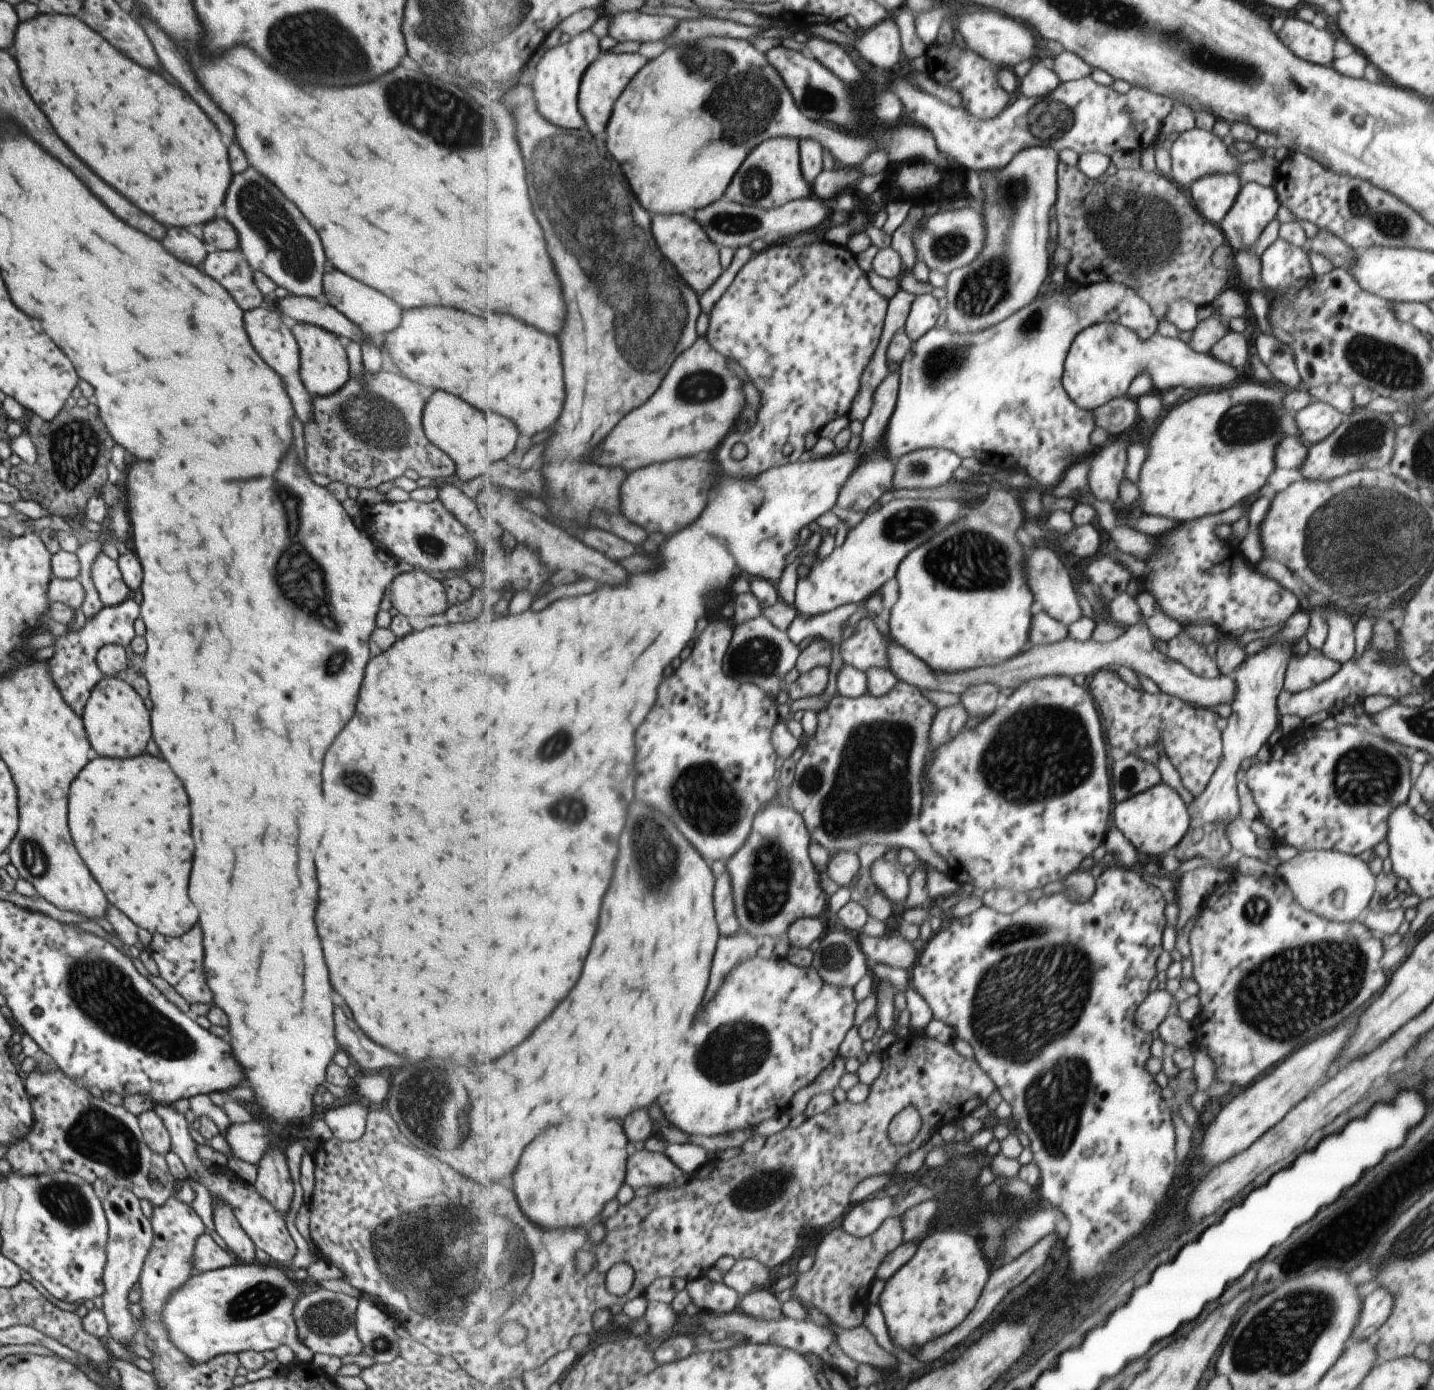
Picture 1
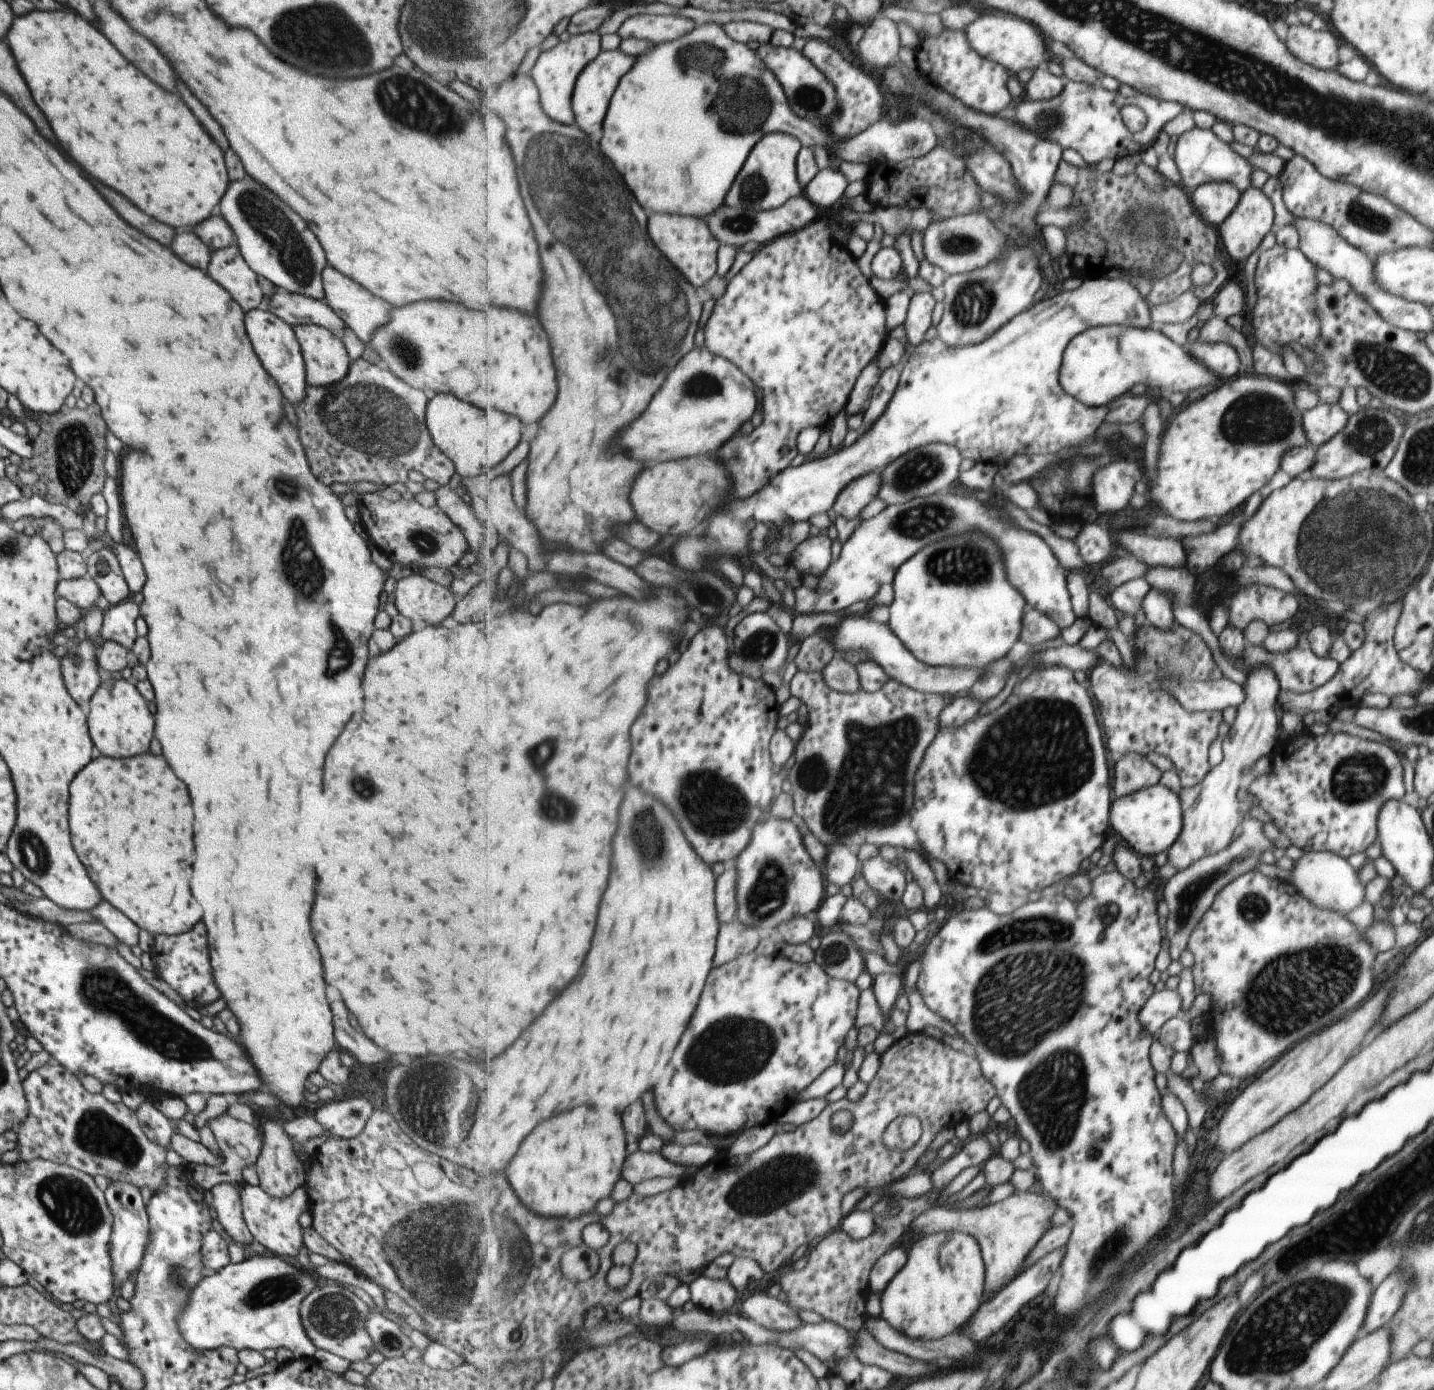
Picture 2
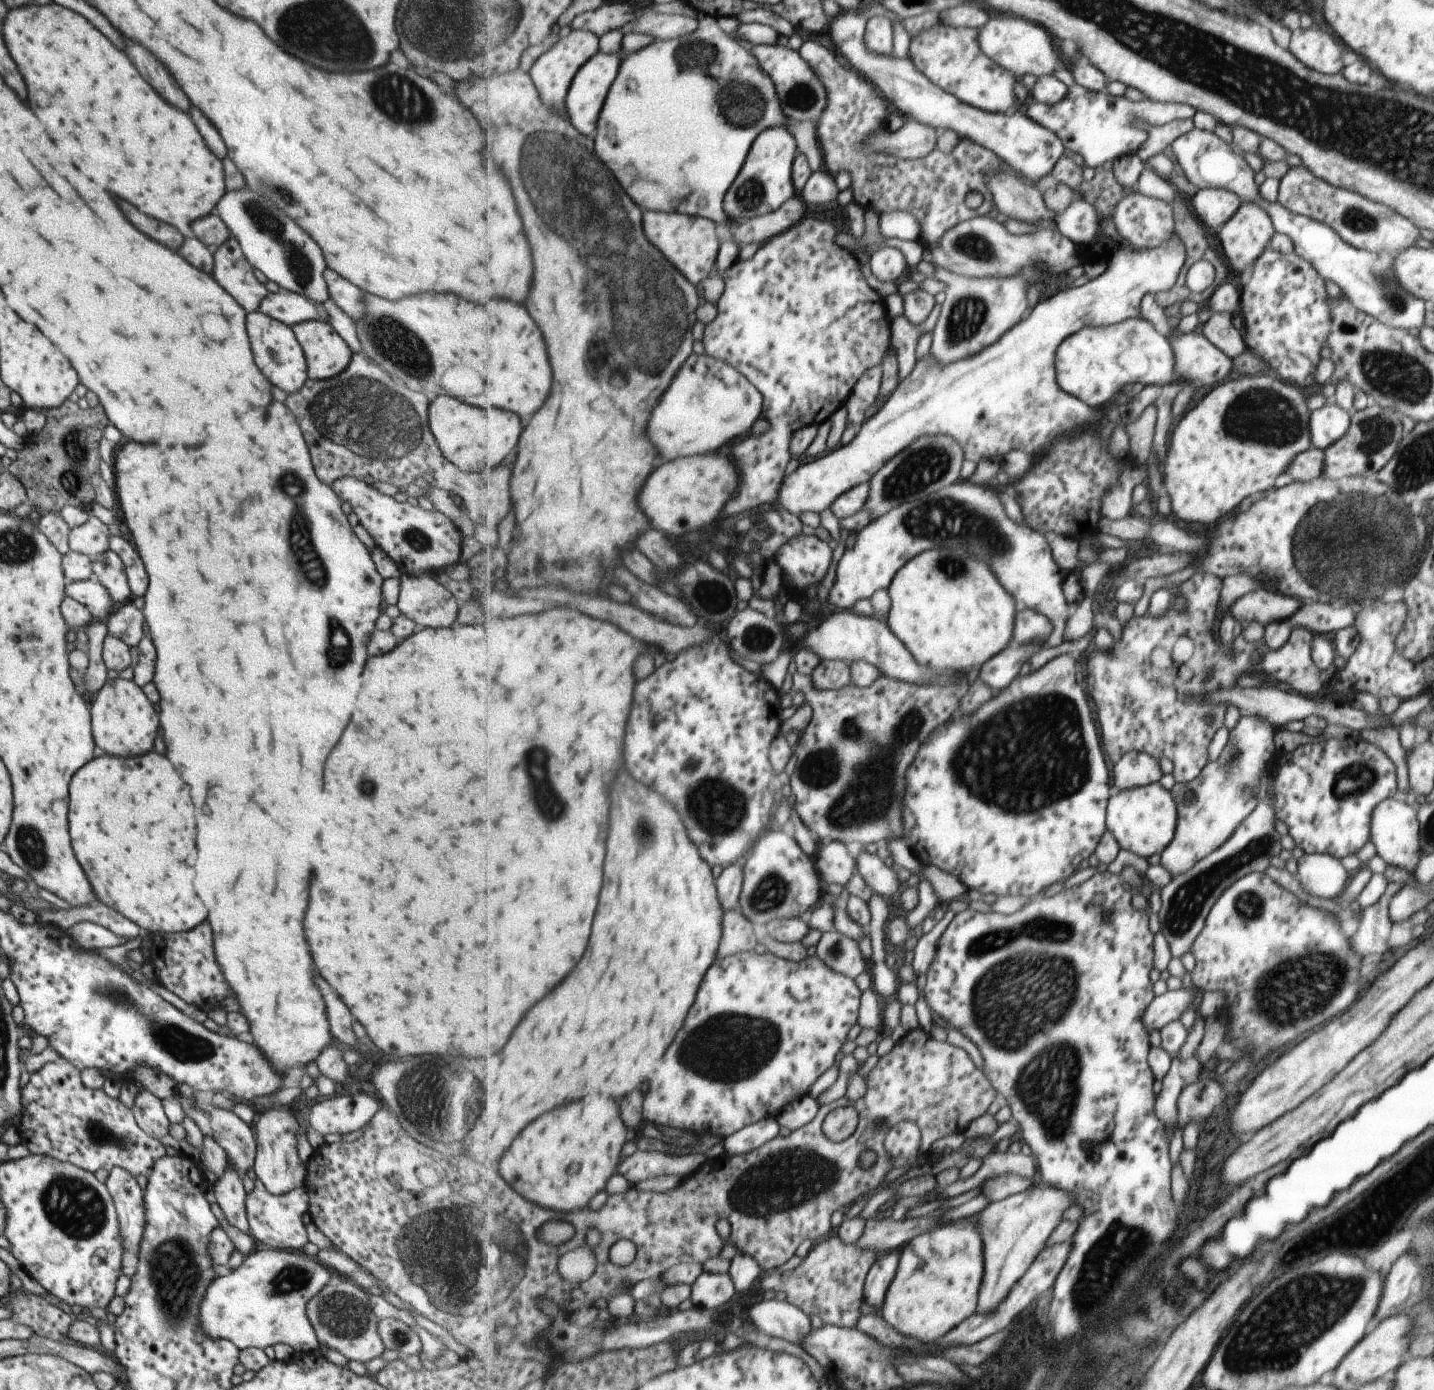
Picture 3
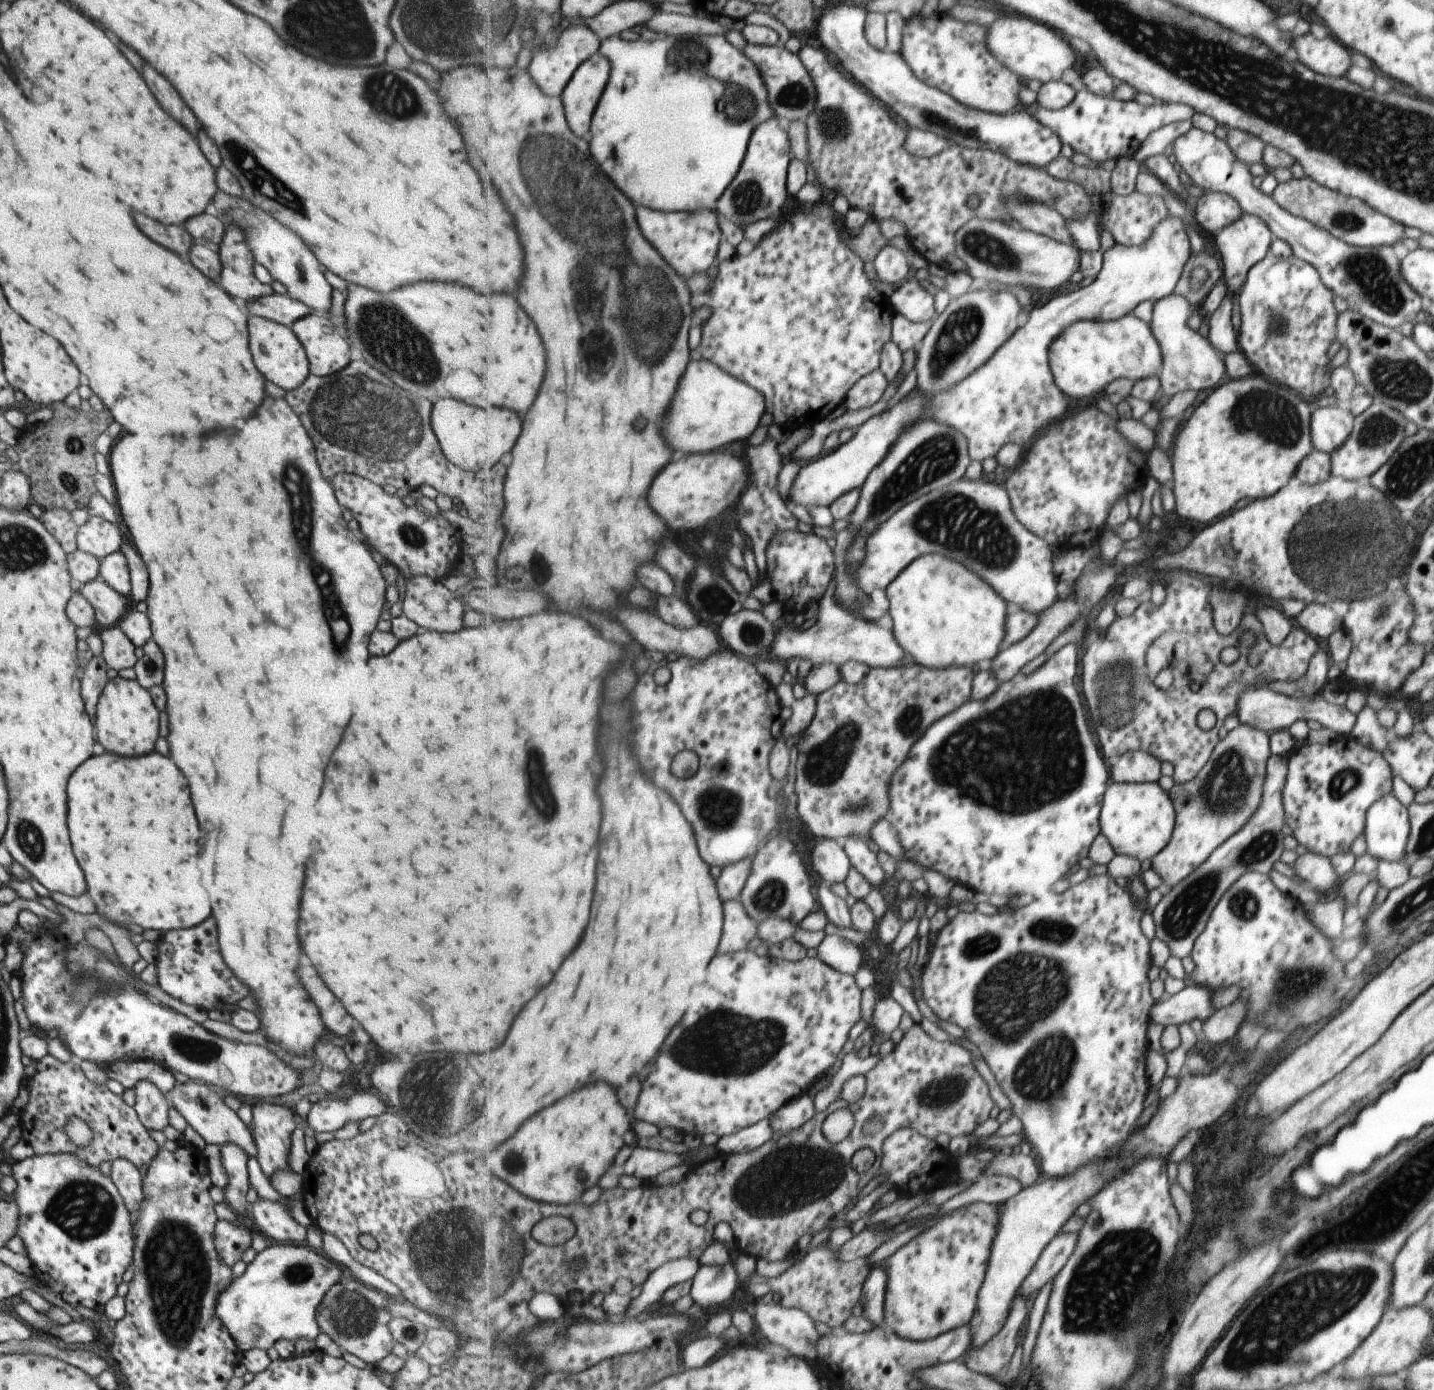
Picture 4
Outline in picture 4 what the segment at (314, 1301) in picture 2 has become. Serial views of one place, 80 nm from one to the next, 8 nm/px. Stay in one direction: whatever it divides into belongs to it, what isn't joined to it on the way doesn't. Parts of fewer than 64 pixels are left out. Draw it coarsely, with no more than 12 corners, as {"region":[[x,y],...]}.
{"region":[[345,1268],[319,1332],[375,1368],[391,1354],[387,1298]]}

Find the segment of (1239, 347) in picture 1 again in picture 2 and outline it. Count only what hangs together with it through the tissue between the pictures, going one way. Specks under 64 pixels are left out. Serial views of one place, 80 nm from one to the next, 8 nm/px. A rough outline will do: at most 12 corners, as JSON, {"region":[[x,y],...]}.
{"region":[[1199,342],[1185,345],[1191,356],[1209,365],[1221,380],[1239,370],[1231,344]]}

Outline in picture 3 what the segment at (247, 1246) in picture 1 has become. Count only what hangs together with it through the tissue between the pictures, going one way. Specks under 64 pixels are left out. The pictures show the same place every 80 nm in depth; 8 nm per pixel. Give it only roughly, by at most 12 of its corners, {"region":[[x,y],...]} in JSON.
{"region":[[226,1164],[211,1186],[217,1213],[249,1235],[245,1192],[239,1174]]}

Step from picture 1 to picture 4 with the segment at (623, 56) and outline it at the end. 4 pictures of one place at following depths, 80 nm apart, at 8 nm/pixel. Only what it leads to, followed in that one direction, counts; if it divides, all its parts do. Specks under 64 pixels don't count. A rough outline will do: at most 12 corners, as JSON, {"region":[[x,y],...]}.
{"region":[[597,53],[575,71],[561,97],[571,130],[591,133],[610,82],[610,60]]}

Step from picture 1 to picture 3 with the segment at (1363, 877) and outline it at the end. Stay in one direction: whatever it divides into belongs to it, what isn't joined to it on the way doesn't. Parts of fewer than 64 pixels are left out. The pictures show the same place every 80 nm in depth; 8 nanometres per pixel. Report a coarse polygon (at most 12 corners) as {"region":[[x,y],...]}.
{"region":[[1303,853],[1296,880],[1311,896],[1337,900],[1347,882],[1339,859]]}

